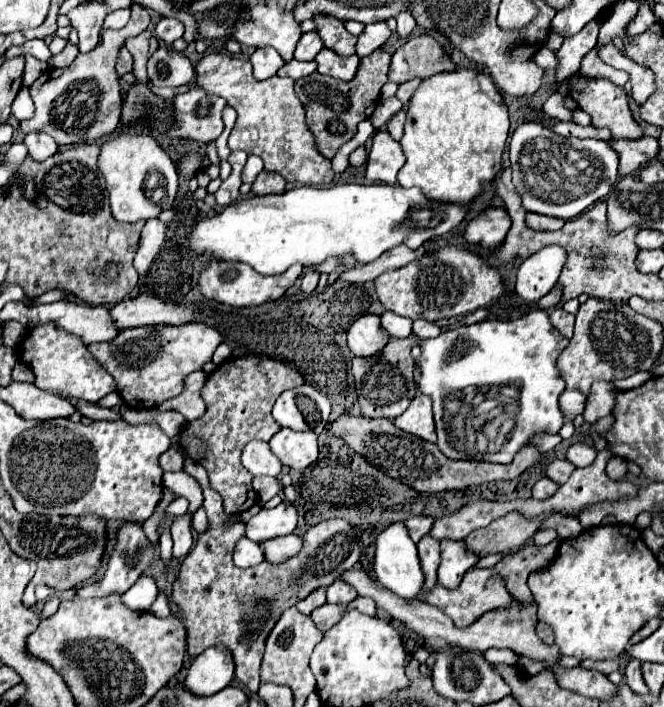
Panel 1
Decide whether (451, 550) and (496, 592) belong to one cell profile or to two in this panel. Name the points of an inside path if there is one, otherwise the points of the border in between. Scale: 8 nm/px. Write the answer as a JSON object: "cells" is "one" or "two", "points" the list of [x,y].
{"cells":"two","points":[[438,583],[442,583],[449,589],[457,588],[462,583],[464,574],[470,568],[476,566]]}

